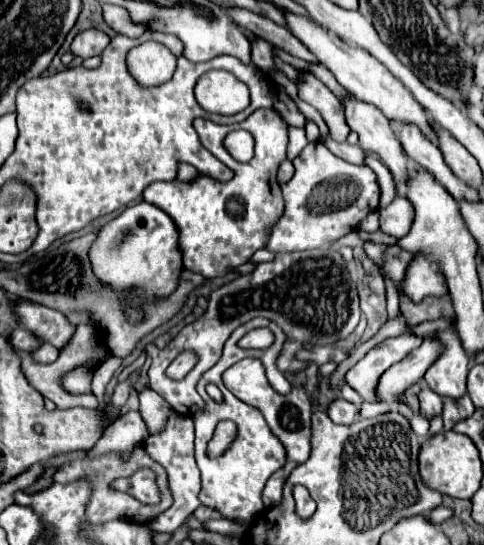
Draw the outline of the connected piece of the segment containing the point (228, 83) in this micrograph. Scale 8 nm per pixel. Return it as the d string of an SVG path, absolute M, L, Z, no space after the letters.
M206 71L196 83L196 99L208 113L234 115L249 105L248 87L228 71Z

